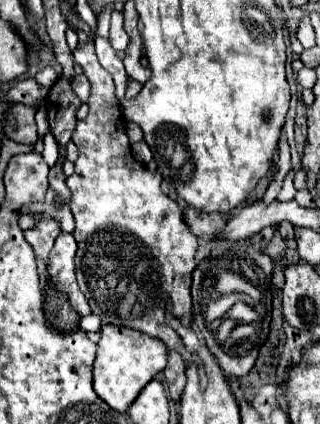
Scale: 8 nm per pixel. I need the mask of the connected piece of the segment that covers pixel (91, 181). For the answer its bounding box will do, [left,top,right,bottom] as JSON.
[67,30,197,358]

